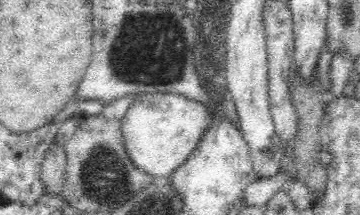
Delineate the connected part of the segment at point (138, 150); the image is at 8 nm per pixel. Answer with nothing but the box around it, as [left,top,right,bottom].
[119,92,210,178]

